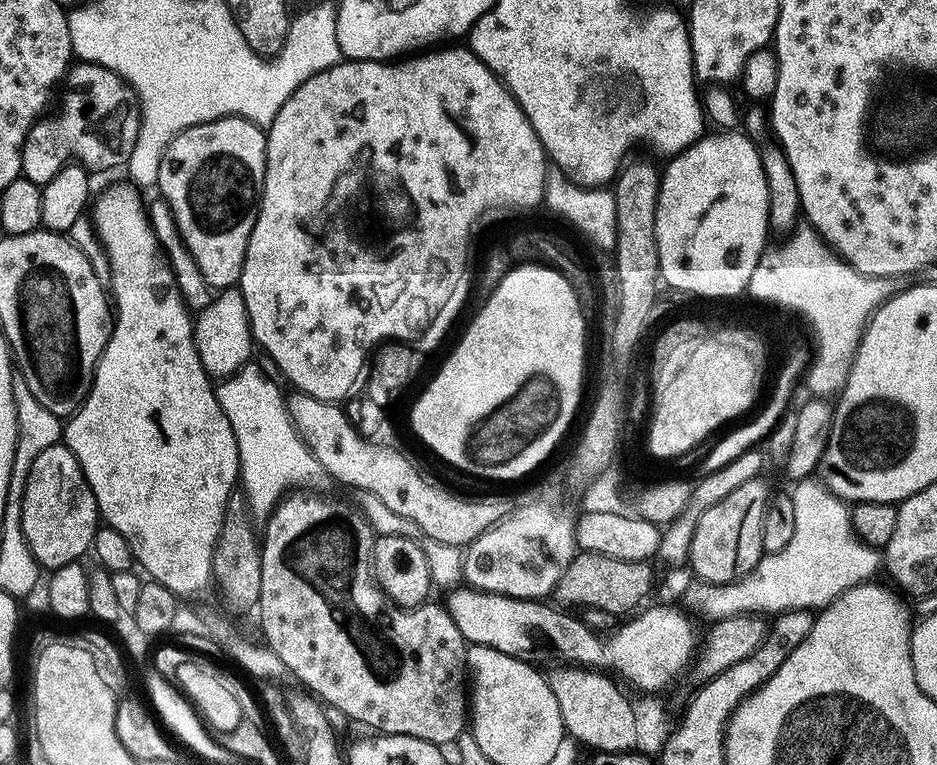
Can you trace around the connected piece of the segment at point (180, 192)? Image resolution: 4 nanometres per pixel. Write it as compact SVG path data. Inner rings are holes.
M228 116L224 120L186 130L177 140L173 140L162 158L159 195L169 204L182 242L213 290L235 289L239 285L246 250L250 246L250 234L254 234L256 215L260 212L267 165L268 137L265 129L240 116Z

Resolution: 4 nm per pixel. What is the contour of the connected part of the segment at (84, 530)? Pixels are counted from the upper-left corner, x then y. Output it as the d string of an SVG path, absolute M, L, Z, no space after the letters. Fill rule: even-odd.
M63 443L40 454L30 470L21 522L29 550L41 569L55 570L83 561L92 550L96 531L102 527L100 507L79 458Z

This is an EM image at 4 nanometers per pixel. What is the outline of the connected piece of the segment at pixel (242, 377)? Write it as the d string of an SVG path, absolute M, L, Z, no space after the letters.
M254 366L241 369L216 388L216 397L226 418L230 418L230 426L236 435L240 451L242 491L248 497L248 506L257 521L267 521L280 505L281 500L293 490L315 489L312 487L319 482L320 476L322 477L321 466L300 436L292 418L289 401L287 399L284 401L279 386L270 377L264 376L262 369L254 368Z

